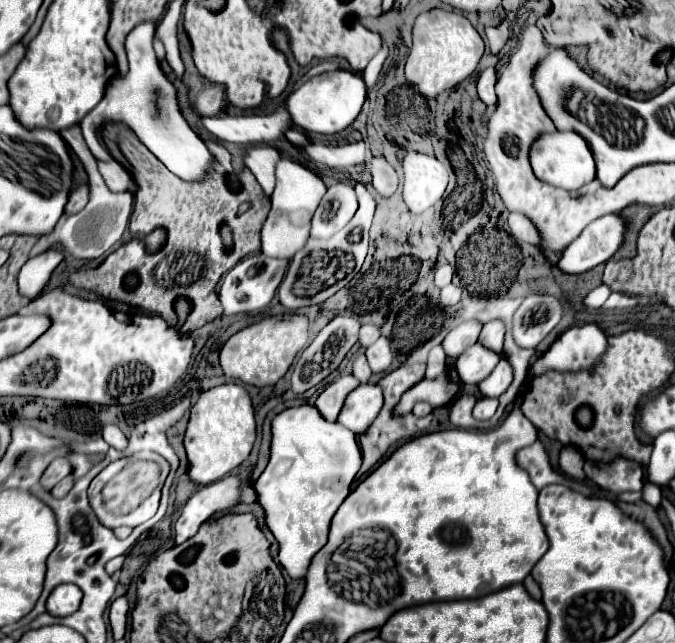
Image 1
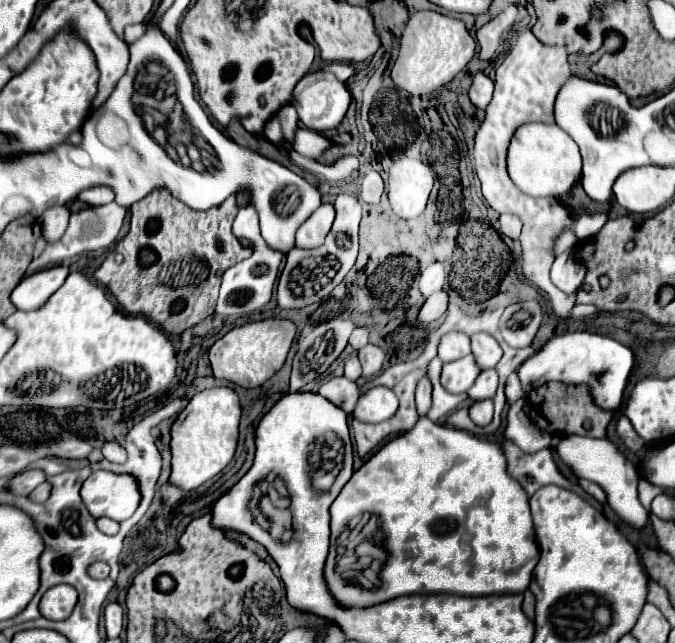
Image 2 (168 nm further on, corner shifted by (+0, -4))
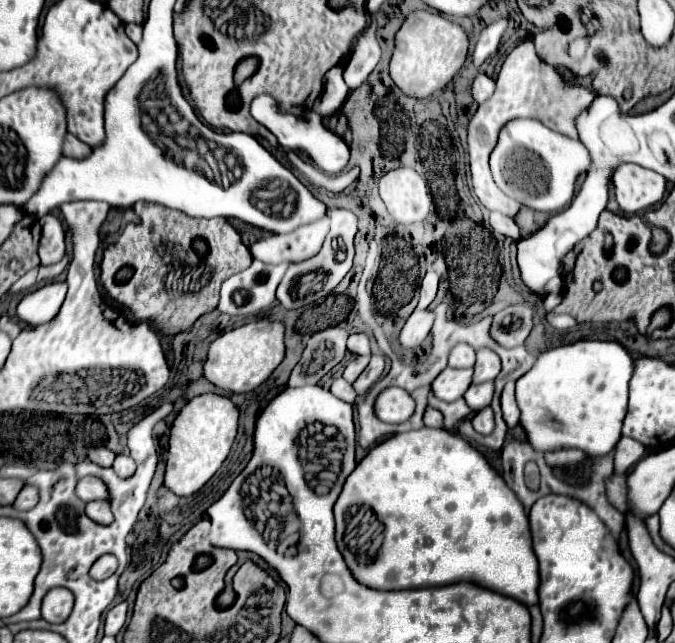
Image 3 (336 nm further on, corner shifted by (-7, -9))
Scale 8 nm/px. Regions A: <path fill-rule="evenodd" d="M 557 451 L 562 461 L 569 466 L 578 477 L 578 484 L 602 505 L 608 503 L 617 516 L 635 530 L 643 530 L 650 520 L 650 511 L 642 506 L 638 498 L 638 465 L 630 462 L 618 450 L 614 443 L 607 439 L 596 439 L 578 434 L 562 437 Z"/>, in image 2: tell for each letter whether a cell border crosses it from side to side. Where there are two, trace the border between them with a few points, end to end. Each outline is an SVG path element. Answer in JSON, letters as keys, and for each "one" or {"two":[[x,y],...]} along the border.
{"A":{"two":[[579,479],[586,478],[596,482],[606,494],[606,501]]}}

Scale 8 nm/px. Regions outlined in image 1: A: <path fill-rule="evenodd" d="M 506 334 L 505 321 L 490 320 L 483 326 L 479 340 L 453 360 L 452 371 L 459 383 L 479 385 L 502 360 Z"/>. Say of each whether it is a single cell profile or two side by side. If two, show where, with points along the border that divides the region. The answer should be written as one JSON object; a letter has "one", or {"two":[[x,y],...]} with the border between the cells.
{"A":{"two":[[478,341],[490,348],[501,353]]}}

